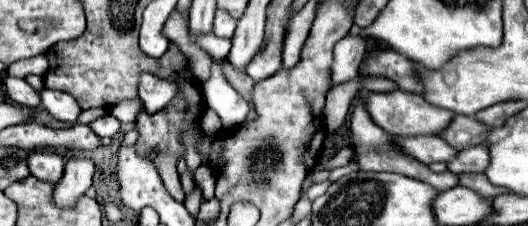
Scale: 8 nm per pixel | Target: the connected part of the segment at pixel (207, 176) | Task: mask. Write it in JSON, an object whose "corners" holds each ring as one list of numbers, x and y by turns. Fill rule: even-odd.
{"corners":[[201,164,195,172,195,184,203,190,203,202,209,202,213,198,213,190,215,190,215,178,213,178,213,172,207,164]]}

